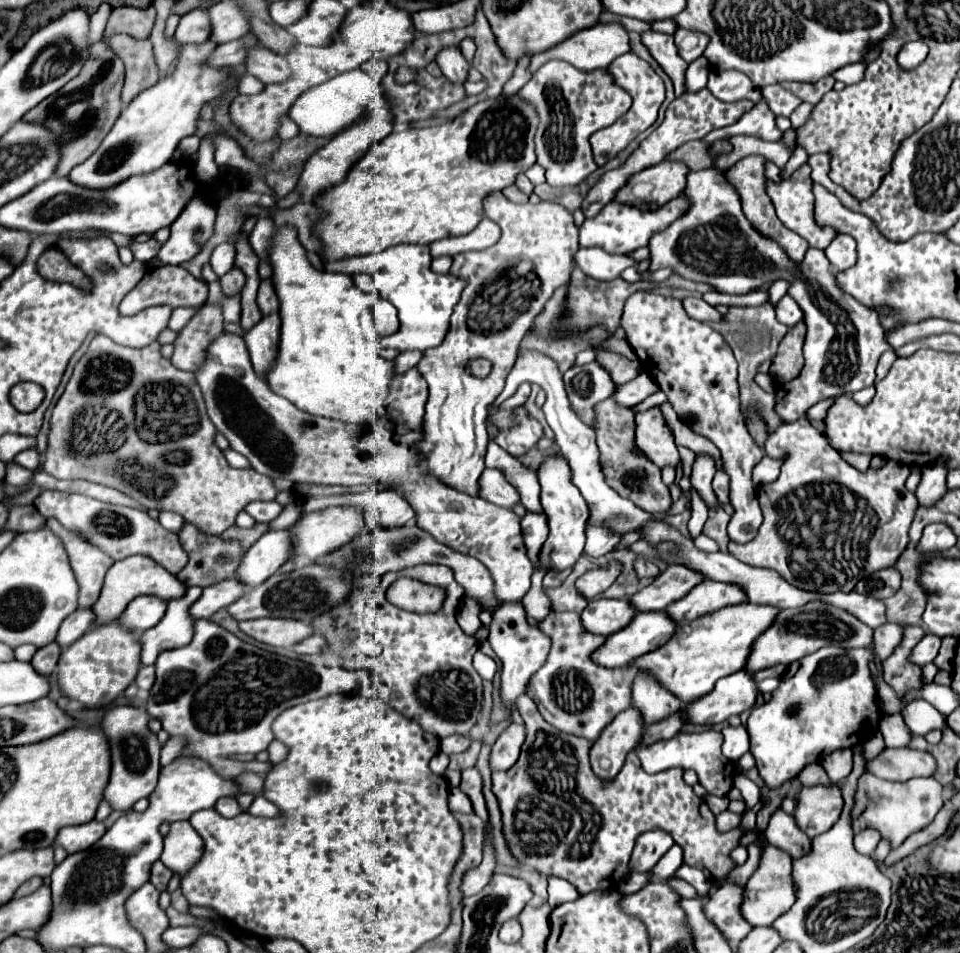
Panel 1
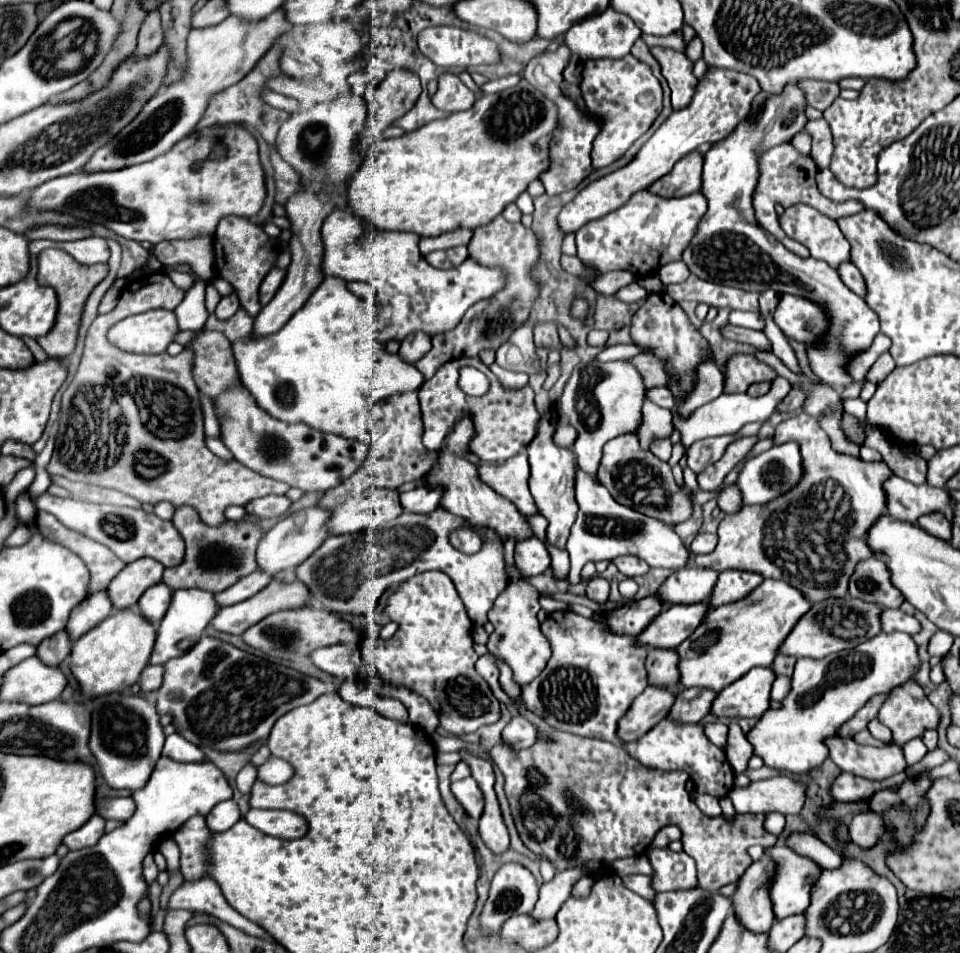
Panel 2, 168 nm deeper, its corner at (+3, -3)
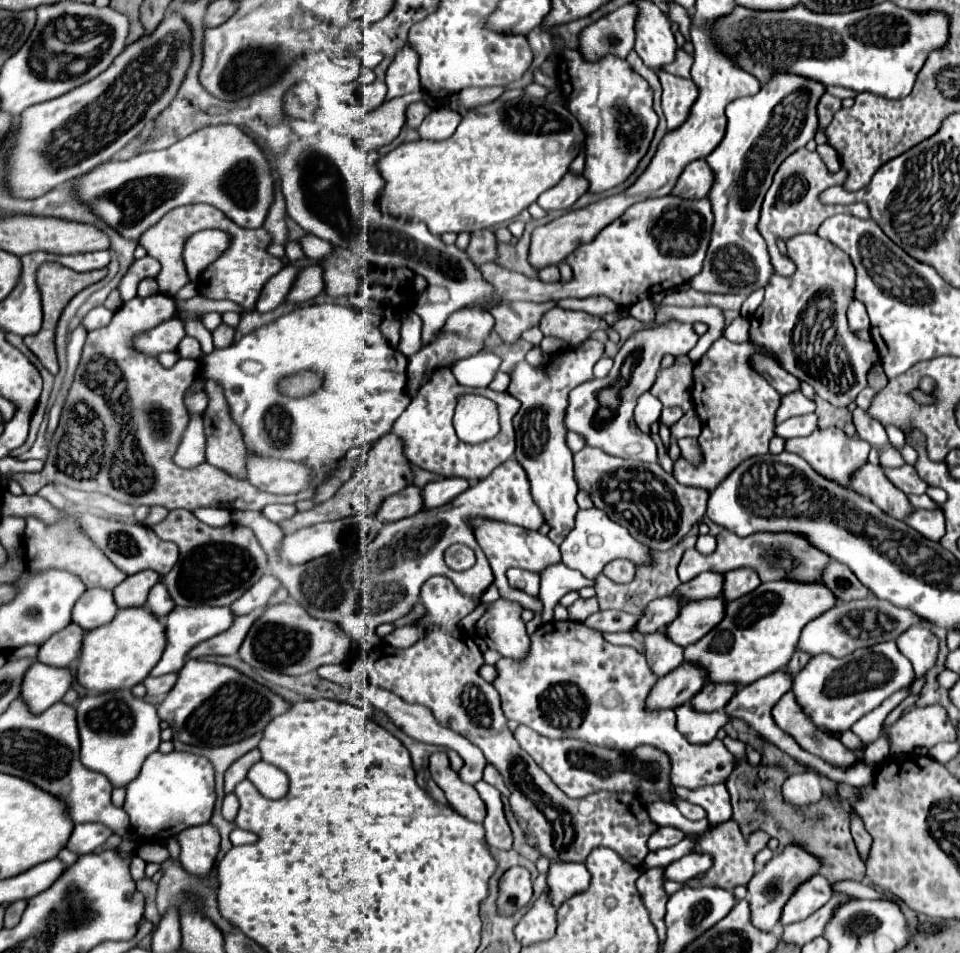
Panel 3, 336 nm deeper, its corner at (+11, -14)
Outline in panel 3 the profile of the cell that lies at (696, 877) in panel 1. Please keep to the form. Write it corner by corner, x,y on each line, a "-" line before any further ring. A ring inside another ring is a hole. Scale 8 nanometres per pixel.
690,854
690,856
684,856
676,862
672,862
670,866
666,866
664,878
684,884
692,876
704,872
706,868
710,868
710,856
708,854

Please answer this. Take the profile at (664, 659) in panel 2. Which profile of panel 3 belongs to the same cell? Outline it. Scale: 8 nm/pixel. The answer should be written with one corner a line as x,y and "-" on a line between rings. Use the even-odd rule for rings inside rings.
654,632
644,638
646,660
650,670
660,678
682,664
682,648
672,644
664,632

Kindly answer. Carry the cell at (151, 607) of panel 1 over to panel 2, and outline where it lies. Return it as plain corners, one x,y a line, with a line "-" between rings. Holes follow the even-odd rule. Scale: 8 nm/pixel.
158,583
158,585
146,589
146,593
138,599
136,607
148,621
158,623
166,615
170,597
172,597
172,589
166,583

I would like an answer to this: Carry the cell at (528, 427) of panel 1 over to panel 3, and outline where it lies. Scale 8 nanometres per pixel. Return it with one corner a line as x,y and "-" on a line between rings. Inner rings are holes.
438,368
432,372
430,380
418,390
418,394
412,398
410,406
406,408
406,412
402,412
402,416
394,424
392,432
406,440
406,458
410,462
414,462
418,468
430,470
430,472
446,476
446,478
458,476
458,478
464,478
470,482
478,482
478,480
484,480
496,466
500,466
502,462
512,458
514,446
516,446
516,434
514,434
512,420
518,414
518,408
520,408
520,402
514,400
514,396
510,396
508,392
494,392
488,386
486,388
462,386
450,372
450,368
-
462,388
466,388
466,392
470,392
470,394
486,396
498,404
500,432
496,438
482,442
482,444
466,444
454,434
452,416
454,416
456,398
462,394

